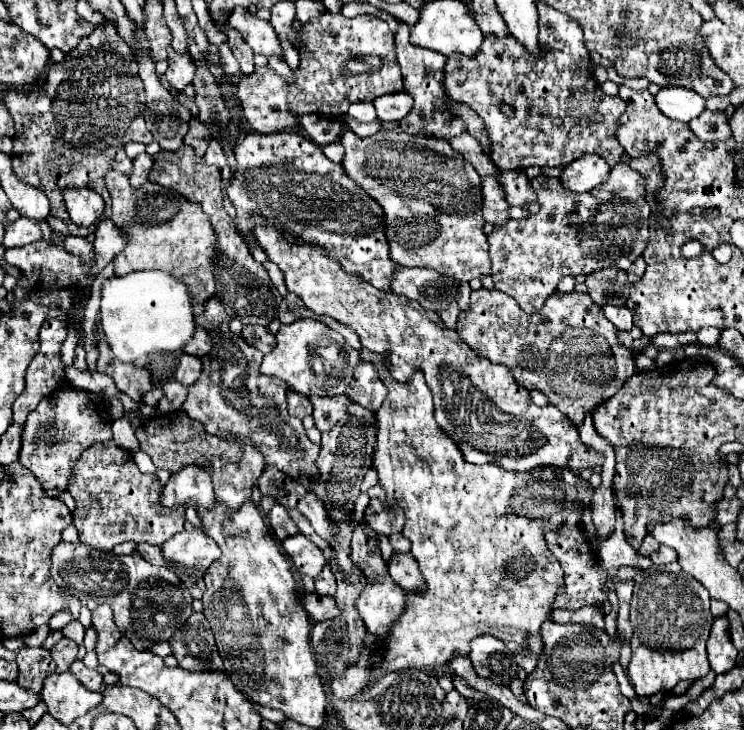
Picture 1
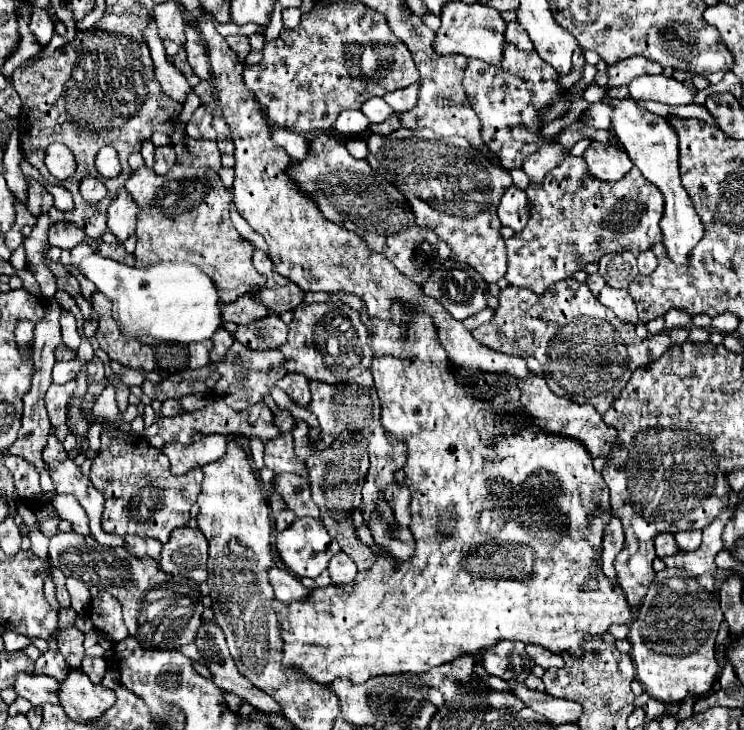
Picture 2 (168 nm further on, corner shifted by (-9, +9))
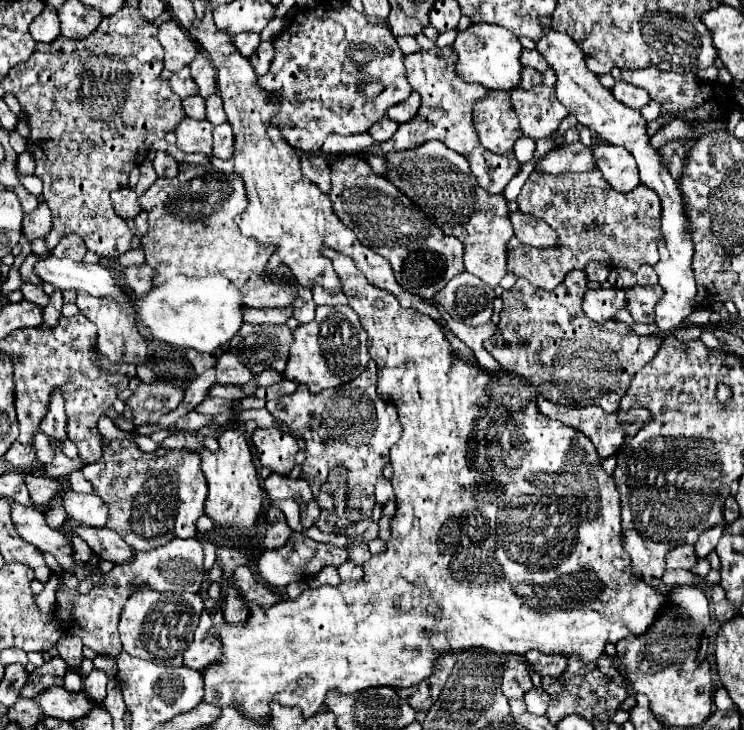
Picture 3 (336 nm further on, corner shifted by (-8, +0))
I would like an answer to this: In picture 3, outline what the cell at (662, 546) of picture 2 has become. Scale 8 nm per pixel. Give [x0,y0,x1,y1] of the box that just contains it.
[666,546,696,570]

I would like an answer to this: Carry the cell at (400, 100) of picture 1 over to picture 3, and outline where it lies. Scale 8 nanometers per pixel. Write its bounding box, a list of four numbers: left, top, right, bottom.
[388,92,420,124]

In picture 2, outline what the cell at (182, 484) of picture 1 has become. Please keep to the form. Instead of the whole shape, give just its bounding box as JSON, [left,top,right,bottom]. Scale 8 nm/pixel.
[163,435,227,475]

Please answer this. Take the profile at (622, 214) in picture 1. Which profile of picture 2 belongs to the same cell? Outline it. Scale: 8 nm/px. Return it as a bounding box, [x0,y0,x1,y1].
[505,155,663,295]

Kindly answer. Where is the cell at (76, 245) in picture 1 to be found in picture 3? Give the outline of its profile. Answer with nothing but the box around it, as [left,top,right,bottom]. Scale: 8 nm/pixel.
[122,264,154,294]

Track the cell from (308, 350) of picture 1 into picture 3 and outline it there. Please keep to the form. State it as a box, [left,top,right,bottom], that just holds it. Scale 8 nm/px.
[284,306,368,392]

